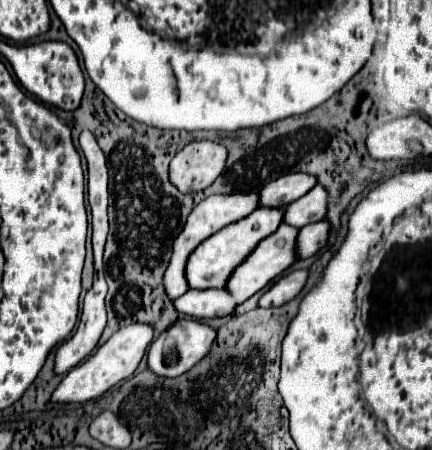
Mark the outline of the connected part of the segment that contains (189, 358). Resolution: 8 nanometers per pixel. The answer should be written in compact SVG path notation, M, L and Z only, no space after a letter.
M183 318L183 322L175 322L171 328L161 332L149 346L147 350L147 366L157 374L157 376L167 376L175 378L187 372L191 366L195 366L207 352L211 342L215 340L215 330L211 326L199 324L191 318Z

